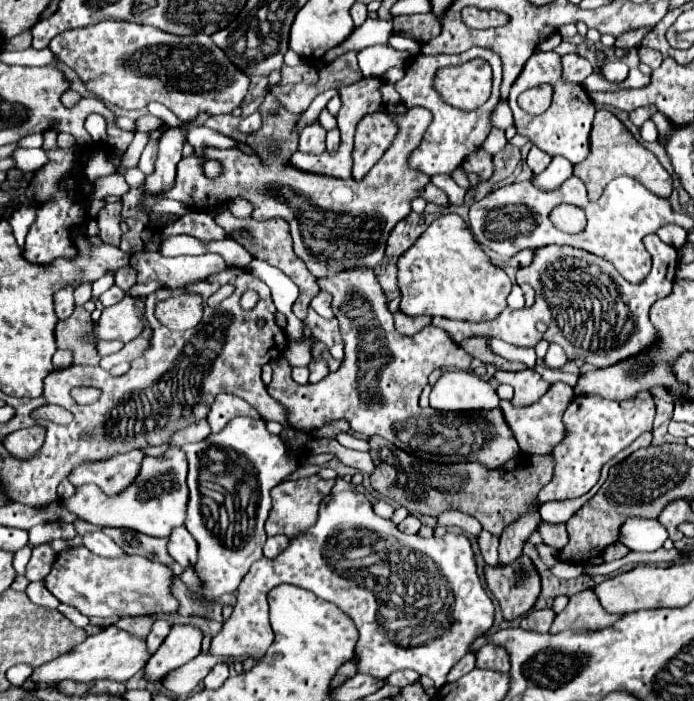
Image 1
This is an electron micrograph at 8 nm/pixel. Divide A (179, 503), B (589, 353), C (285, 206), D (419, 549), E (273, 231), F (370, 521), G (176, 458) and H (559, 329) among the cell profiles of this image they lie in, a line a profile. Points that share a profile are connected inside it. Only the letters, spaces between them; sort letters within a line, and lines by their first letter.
A G
B H
C
D F
E

